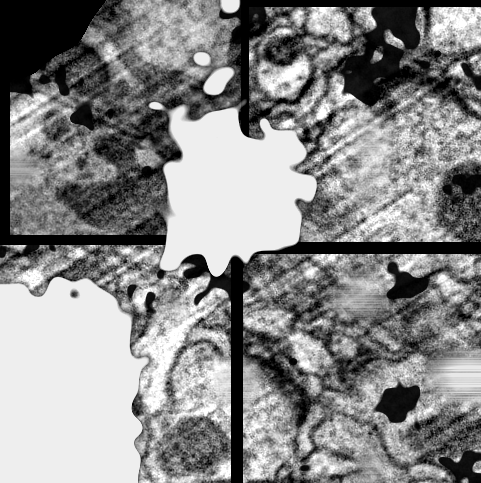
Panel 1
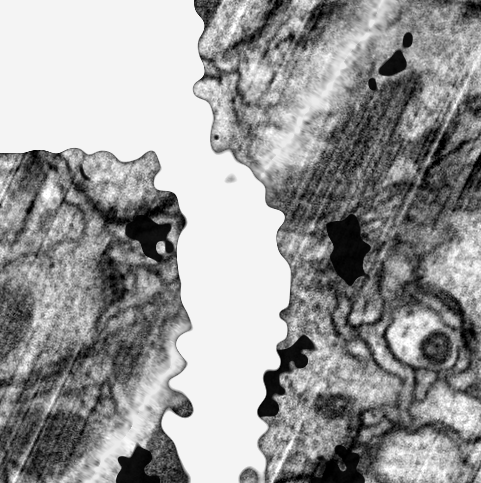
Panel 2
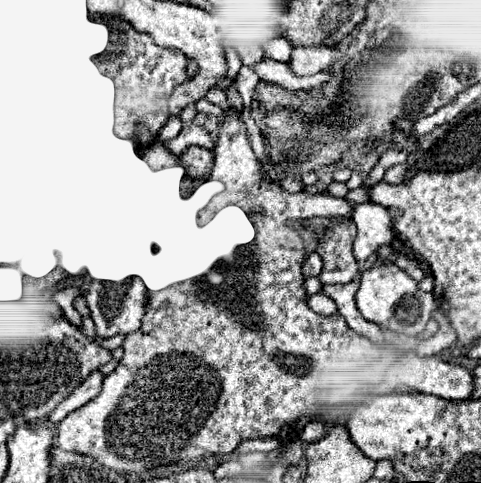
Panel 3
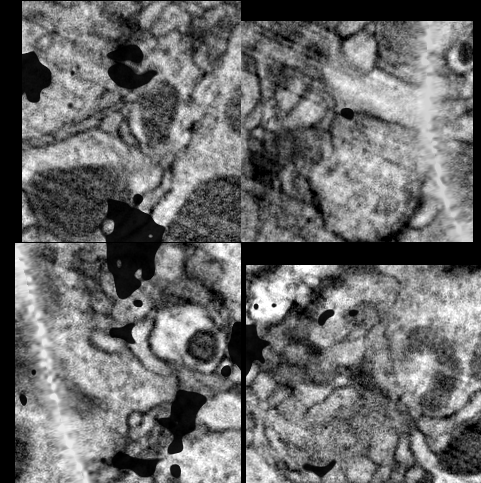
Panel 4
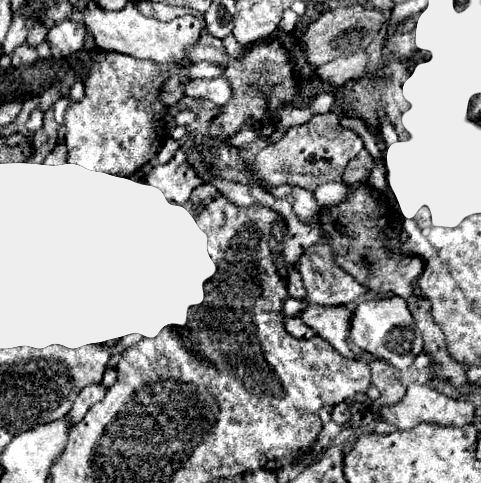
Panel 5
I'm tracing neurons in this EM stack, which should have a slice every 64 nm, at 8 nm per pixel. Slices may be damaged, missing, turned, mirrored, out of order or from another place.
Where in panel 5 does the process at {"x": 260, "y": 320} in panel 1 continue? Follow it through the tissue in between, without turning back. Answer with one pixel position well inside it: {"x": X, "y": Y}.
{"x": 206, "y": 191}

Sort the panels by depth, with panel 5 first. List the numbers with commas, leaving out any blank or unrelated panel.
5, 4, 3, 2, 1

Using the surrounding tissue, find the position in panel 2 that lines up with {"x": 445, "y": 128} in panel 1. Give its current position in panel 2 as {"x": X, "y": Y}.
{"x": 285, "y": 448}

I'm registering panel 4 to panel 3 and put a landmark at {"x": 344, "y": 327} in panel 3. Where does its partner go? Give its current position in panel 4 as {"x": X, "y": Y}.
{"x": 139, "y": 367}

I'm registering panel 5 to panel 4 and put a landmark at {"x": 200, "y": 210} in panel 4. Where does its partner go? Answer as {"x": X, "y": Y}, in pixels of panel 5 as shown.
{"x": 139, "y": 409}

